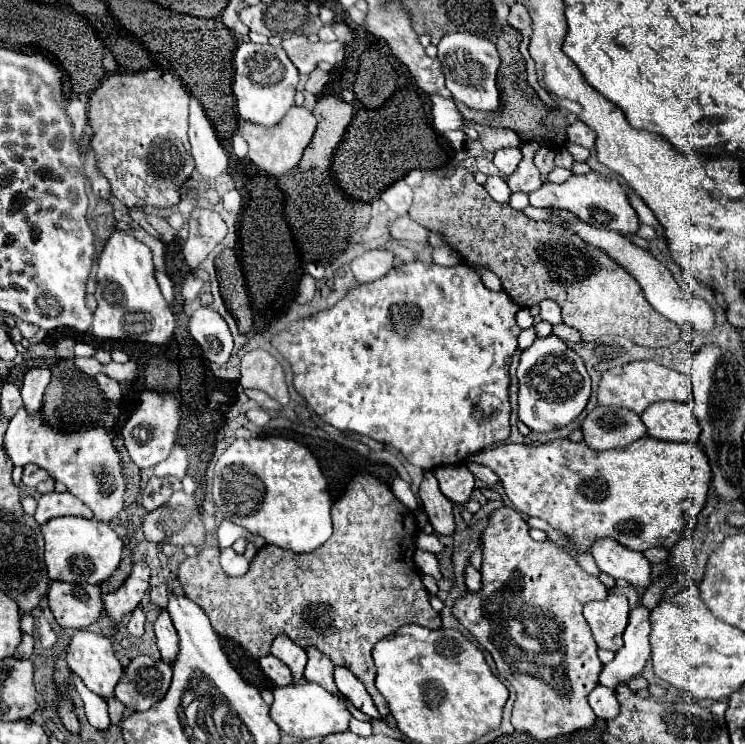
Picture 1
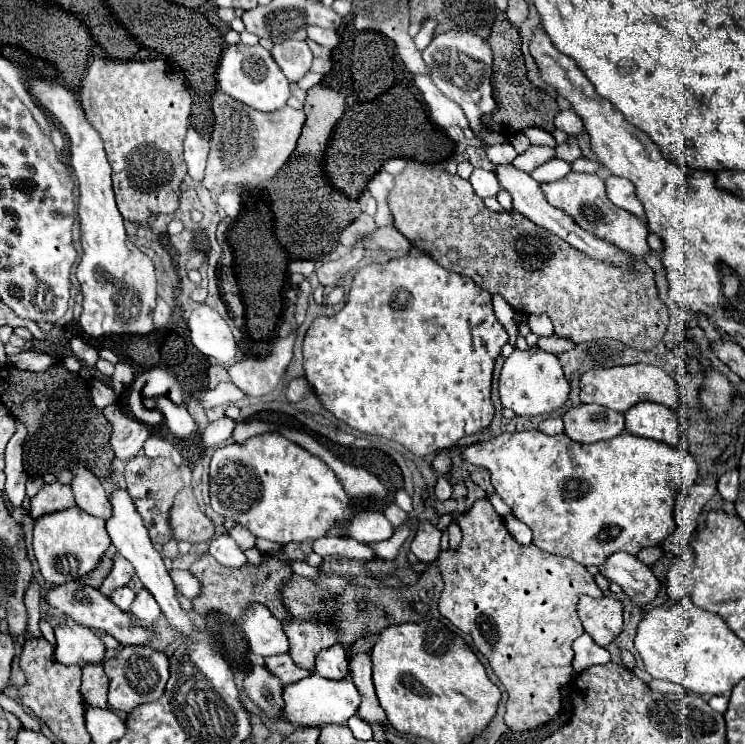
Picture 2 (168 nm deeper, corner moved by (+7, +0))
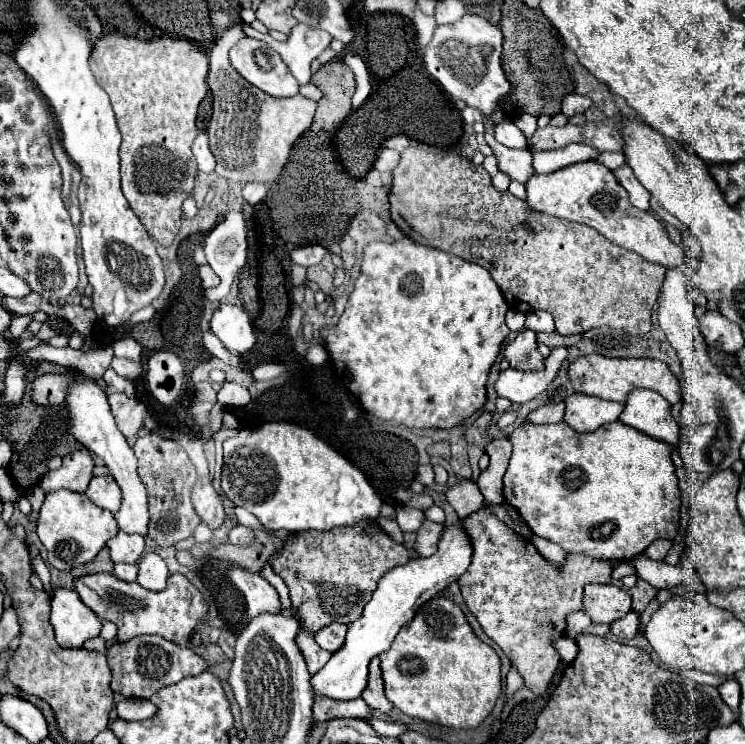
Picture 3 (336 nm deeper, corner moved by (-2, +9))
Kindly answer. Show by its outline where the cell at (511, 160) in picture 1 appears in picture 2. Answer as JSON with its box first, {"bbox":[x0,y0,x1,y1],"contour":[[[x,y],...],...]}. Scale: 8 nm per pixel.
{"bbox":[486,143,516,167],"contour":[[[504,143],[504,145],[492,145],[486,149],[486,155],[488,155],[488,161],[498,167],[498,165],[506,165],[506,163],[512,163],[514,157],[516,157],[516,151],[510,143]]]}

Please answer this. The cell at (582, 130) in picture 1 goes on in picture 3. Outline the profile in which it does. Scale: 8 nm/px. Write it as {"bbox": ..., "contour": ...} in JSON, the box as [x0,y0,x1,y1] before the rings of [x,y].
{"bbox":[563,94,591,116],"contour":[[[569,94],[563,100],[563,114],[565,116],[575,116],[575,114],[583,114],[587,108],[591,106],[591,100],[587,96],[581,94]]]}

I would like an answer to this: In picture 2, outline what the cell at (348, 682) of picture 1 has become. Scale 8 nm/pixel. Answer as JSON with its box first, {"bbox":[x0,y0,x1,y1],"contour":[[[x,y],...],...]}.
{"bbox":[316,645,348,681],"contour":[[[342,645],[320,651],[320,655],[316,655],[316,671],[326,679],[342,681],[348,675],[348,661]]]}

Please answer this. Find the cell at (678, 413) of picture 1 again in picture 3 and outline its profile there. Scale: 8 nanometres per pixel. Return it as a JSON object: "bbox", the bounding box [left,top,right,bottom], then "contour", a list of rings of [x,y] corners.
{"bbox":[619,390,679,446],"contour":[[[631,390],[619,422],[669,446],[679,446],[679,424],[671,416],[671,406],[653,390]]]}

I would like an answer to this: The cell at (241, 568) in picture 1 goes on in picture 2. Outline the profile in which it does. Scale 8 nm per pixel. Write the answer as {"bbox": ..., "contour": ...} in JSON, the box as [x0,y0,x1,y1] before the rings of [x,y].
{"bbox":[210,535,246,569],"contour":[[[222,535],[222,537],[218,537],[218,539],[214,539],[212,543],[210,543],[210,555],[220,563],[220,565],[224,565],[224,567],[228,567],[228,569],[238,569],[238,567],[242,567],[244,563],[246,563],[246,557],[244,557],[244,553],[238,549],[238,545],[234,543],[234,539],[232,537],[228,537],[228,535]]]}

